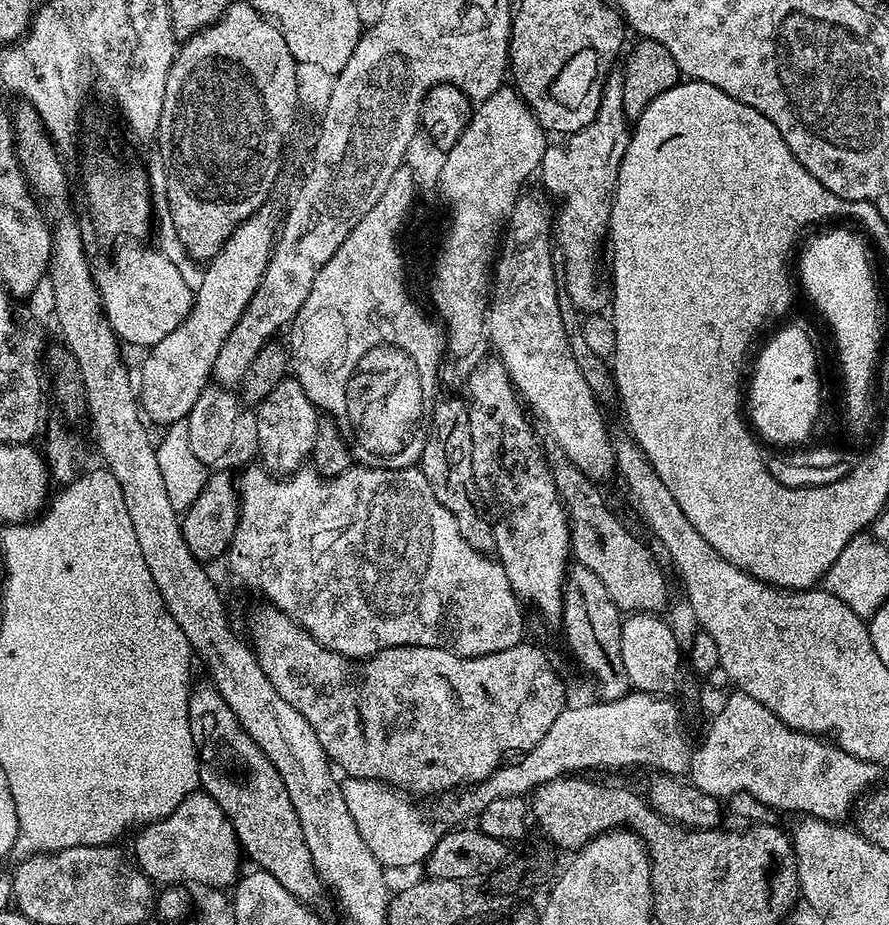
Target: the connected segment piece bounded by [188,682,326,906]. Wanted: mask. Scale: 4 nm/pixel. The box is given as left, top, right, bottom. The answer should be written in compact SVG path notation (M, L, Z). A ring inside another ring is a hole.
M210 682L193 683L192 693L188 699L188 721L190 730L197 733L203 745L202 756L205 761L216 756L216 748L212 744L225 744L230 755L236 759L240 772L244 777L231 776L228 772L219 772L208 762L201 763L199 787L207 792L226 814L236 831L243 851L253 860L255 867L261 872L269 872L278 883L286 886L294 898L303 900L305 904L315 905L320 895L325 895L326 885L316 873L314 858L310 856L310 846L306 846L306 838L302 836L302 822L298 822L298 810L294 810L294 802L290 802L290 794L286 791L286 782L282 782L282 774L274 770L274 762L266 758L266 754L250 738L250 734L241 726L234 710L222 698L222 694Z

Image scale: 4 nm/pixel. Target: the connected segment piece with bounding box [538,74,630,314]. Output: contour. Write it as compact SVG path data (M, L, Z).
M620 74L605 79L594 122L571 133L565 144L549 143L538 169L545 186L560 196L560 213L554 216L554 240L565 255L565 290L584 314L603 308L605 311L610 304L609 281L600 277L600 247L605 247L610 232L612 199L630 135L630 121L622 106L623 81Z

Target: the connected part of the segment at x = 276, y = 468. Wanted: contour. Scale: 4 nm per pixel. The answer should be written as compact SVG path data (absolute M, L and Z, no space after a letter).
M283 378L274 386L270 394L267 394L266 398L256 405L254 413L256 413L256 440L260 443L261 454L264 455L263 467L280 478L297 472L305 463L306 458L311 457L314 438L318 430L318 409L310 402L310 398L306 398L302 386L295 378Z

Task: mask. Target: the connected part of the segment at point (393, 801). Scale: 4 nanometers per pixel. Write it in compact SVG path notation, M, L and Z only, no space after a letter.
M350 775L340 780L340 789L346 807L350 809L350 818L354 818L358 834L362 834L362 842L370 846L370 854L374 854L385 870L412 868L415 864L423 865L427 861L432 847L436 845L438 831L435 822L415 804L417 801L409 793L383 784L381 780Z

